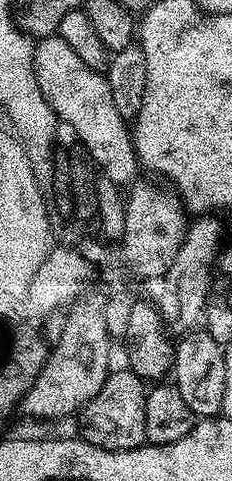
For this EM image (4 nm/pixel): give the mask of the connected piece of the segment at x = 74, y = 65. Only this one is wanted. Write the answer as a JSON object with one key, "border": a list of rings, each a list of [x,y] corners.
{"border":[[[57,36],[41,39],[35,45],[34,67],[38,87],[44,92],[44,98],[53,108],[59,123],[63,127],[70,126],[71,132],[78,137],[75,139],[92,156],[101,177],[112,180],[121,188],[129,187],[140,171],[140,163],[134,151],[131,127],[127,119],[120,116],[112,100],[112,88],[108,88],[106,75],[88,68],[88,64],[76,56],[74,49]]]}

